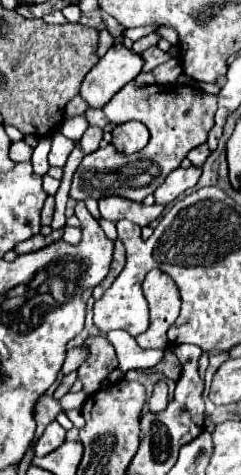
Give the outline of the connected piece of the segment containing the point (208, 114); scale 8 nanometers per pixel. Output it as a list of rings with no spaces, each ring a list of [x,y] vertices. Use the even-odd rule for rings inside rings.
[[[134,82],[126,84],[114,98],[102,108],[110,122],[122,124],[128,120],[144,122],[150,130],[150,142],[136,154],[106,154],[96,160],[84,158],[78,166],[72,186],[70,198],[86,200],[88,196],[100,200],[104,196],[124,196],[134,202],[142,202],[148,194],[166,180],[166,176],[180,166],[186,154],[204,144],[208,138],[210,128],[214,126],[216,114],[216,96],[200,92],[192,86],[174,84],[174,86],[144,86],[136,88]],[[104,158],[104,160],[102,160]]]

